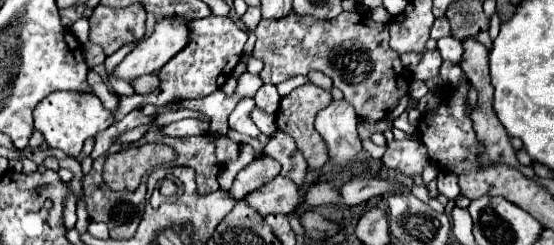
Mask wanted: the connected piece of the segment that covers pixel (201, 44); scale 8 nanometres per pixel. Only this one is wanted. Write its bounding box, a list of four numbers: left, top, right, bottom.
[114,16,248,122]

